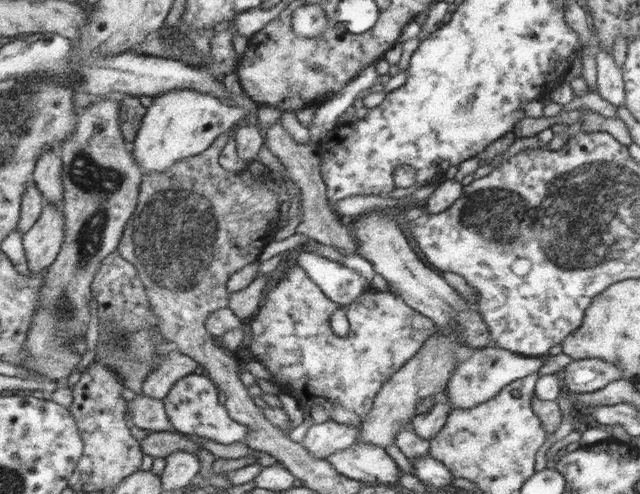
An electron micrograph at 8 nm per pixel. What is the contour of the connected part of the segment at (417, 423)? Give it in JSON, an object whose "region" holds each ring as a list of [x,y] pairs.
{"region":[[[446,389],[433,395],[434,406],[430,410],[417,415],[412,421],[416,434],[422,439],[429,440],[440,433],[448,421],[449,411],[451,410],[449,395]]]}

